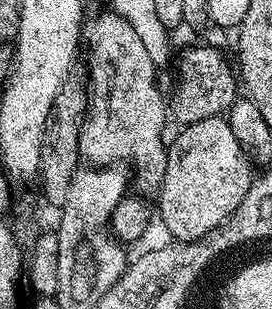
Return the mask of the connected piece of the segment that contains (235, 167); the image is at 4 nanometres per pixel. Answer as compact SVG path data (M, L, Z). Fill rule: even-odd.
M218 116L190 122L184 127L185 130L177 139L172 139L168 147L169 159L165 175L161 181L159 199L161 198L161 222L170 235L170 239L178 242L194 242L203 236L207 236L215 228L219 228L229 219L231 212L243 204L243 196L251 188L255 177L255 170L249 167L250 155L235 138L235 132L231 132L231 124L228 117Z

